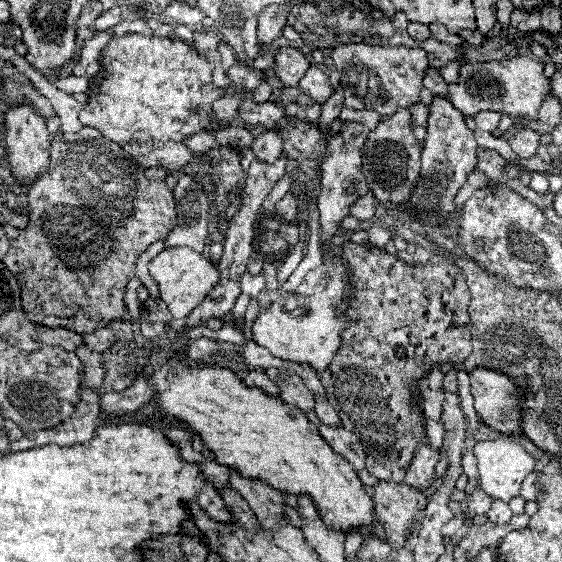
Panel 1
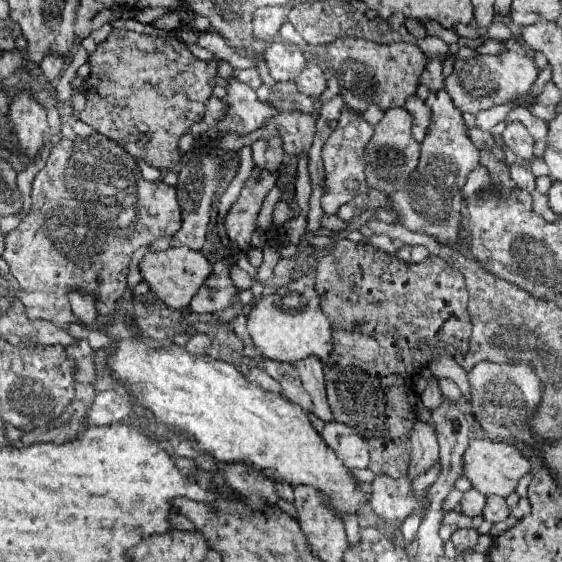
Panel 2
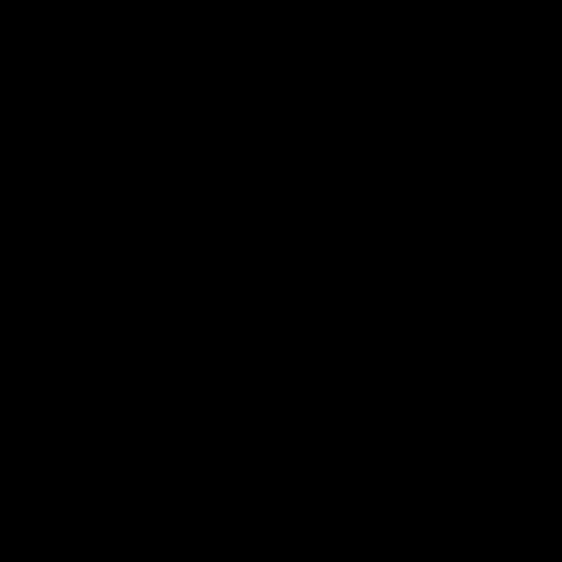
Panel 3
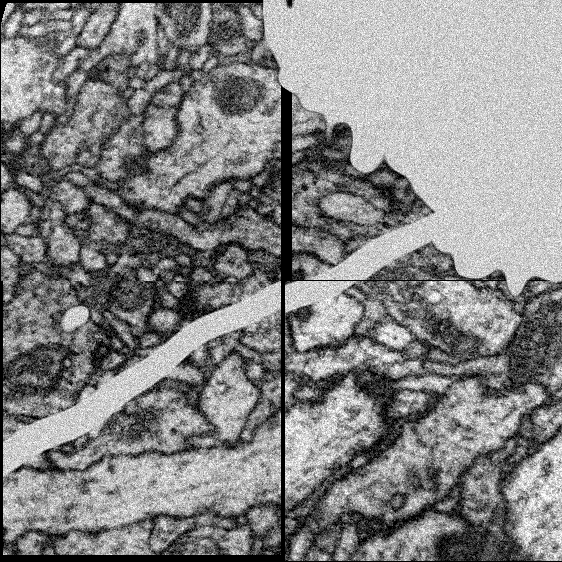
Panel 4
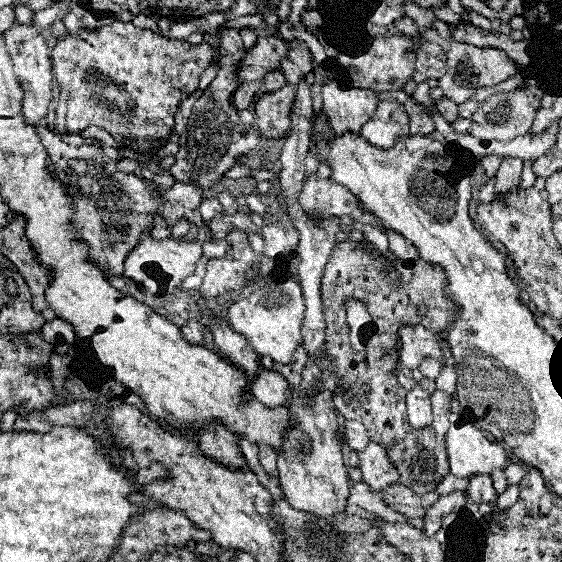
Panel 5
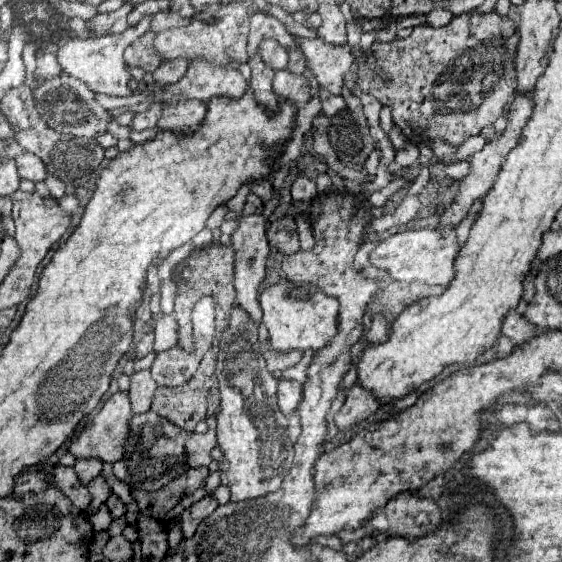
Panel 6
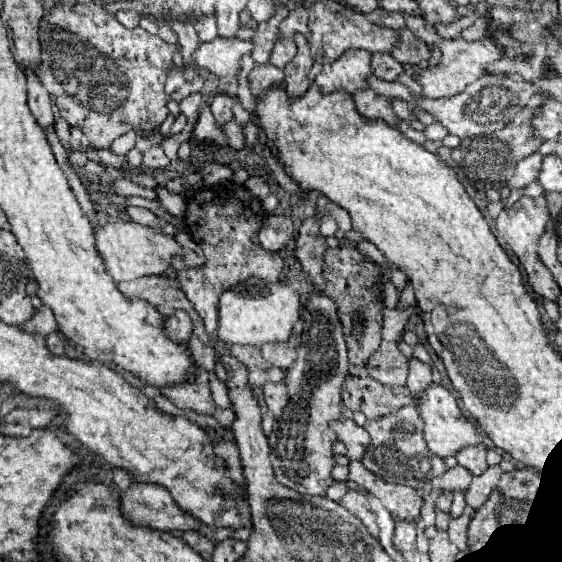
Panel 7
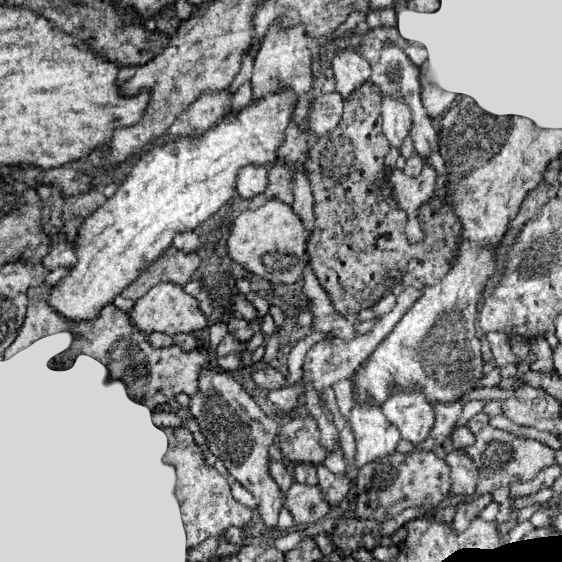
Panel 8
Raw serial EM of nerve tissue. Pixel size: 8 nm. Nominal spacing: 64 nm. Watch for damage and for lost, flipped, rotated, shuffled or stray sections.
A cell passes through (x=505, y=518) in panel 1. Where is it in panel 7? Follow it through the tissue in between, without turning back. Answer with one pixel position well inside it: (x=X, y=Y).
(x=474, y=459)

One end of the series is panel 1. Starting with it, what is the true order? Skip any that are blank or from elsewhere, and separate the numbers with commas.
1, 2, 8, 5, 4, 6, 7

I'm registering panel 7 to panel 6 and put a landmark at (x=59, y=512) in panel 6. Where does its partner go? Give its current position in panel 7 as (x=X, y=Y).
(x=502, y=512)

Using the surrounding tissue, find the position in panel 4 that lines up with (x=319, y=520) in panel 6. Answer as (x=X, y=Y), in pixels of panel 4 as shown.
(x=506, y=407)

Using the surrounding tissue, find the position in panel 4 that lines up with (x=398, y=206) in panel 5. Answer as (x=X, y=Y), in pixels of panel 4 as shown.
(x=241, y=136)

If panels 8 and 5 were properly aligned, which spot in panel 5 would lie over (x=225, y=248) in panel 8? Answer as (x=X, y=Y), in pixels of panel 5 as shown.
(x=232, y=322)

